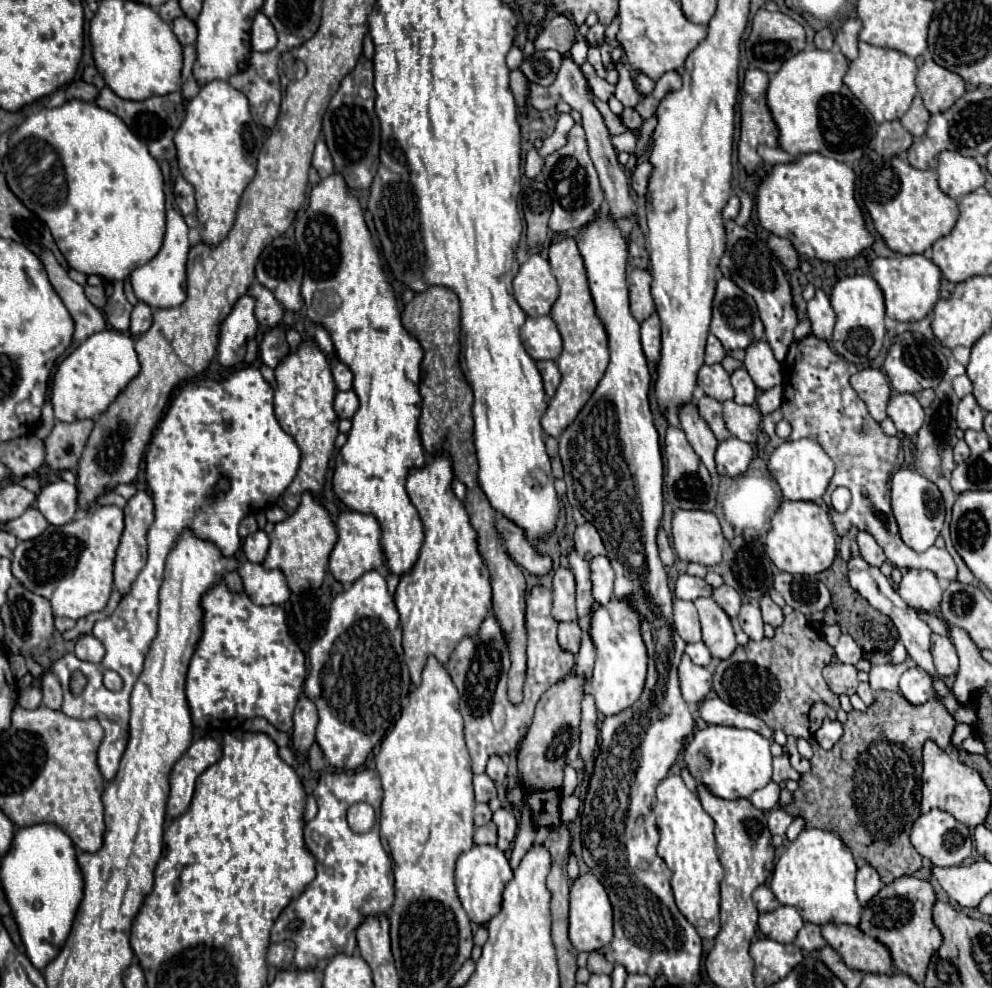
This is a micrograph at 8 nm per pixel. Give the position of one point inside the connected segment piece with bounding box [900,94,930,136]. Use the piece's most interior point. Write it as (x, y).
(915, 120)

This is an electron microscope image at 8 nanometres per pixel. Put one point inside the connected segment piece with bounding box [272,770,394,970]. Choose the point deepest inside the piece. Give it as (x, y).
(354, 879)

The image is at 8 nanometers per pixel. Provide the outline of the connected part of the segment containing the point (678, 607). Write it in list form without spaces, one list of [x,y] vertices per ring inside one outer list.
[[[686,600],[674,602],[674,628],[682,636],[684,642],[698,642],[700,640],[698,612],[692,602],[686,602]]]

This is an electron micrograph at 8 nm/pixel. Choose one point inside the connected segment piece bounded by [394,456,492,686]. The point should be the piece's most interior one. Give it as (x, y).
(445, 598)

